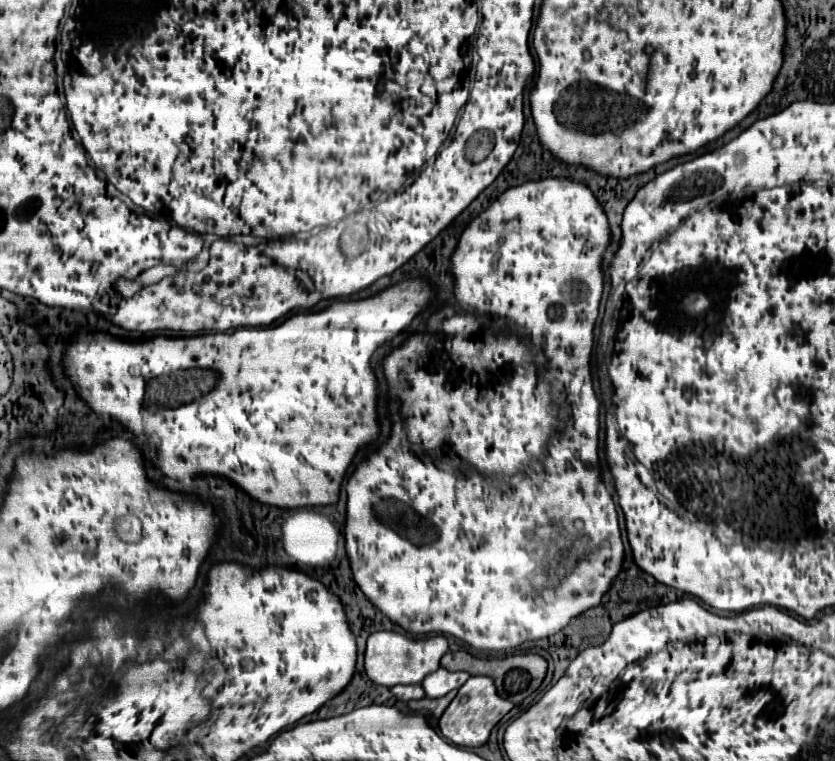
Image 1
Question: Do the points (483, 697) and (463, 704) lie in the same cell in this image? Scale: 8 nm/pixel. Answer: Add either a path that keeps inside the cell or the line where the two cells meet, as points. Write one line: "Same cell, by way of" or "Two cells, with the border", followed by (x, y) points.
Same cell, by way of (464, 705)

